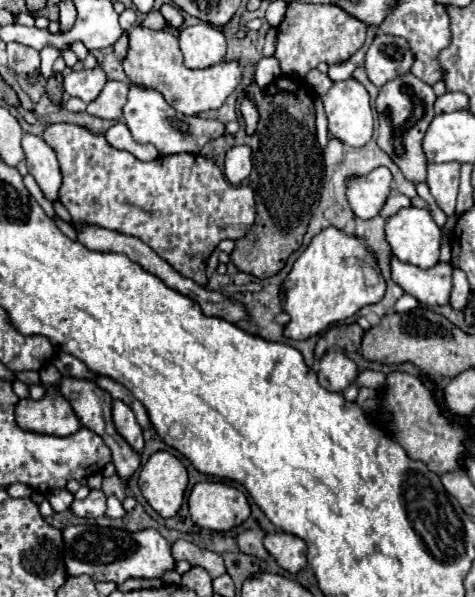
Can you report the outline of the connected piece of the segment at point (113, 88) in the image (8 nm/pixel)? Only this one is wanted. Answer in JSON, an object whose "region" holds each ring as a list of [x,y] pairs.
{"region":[[[108,81],[106,87],[102,89],[100,97],[96,101],[88,103],[86,113],[100,117],[100,119],[120,119],[126,97],[128,97],[128,83]]]}

